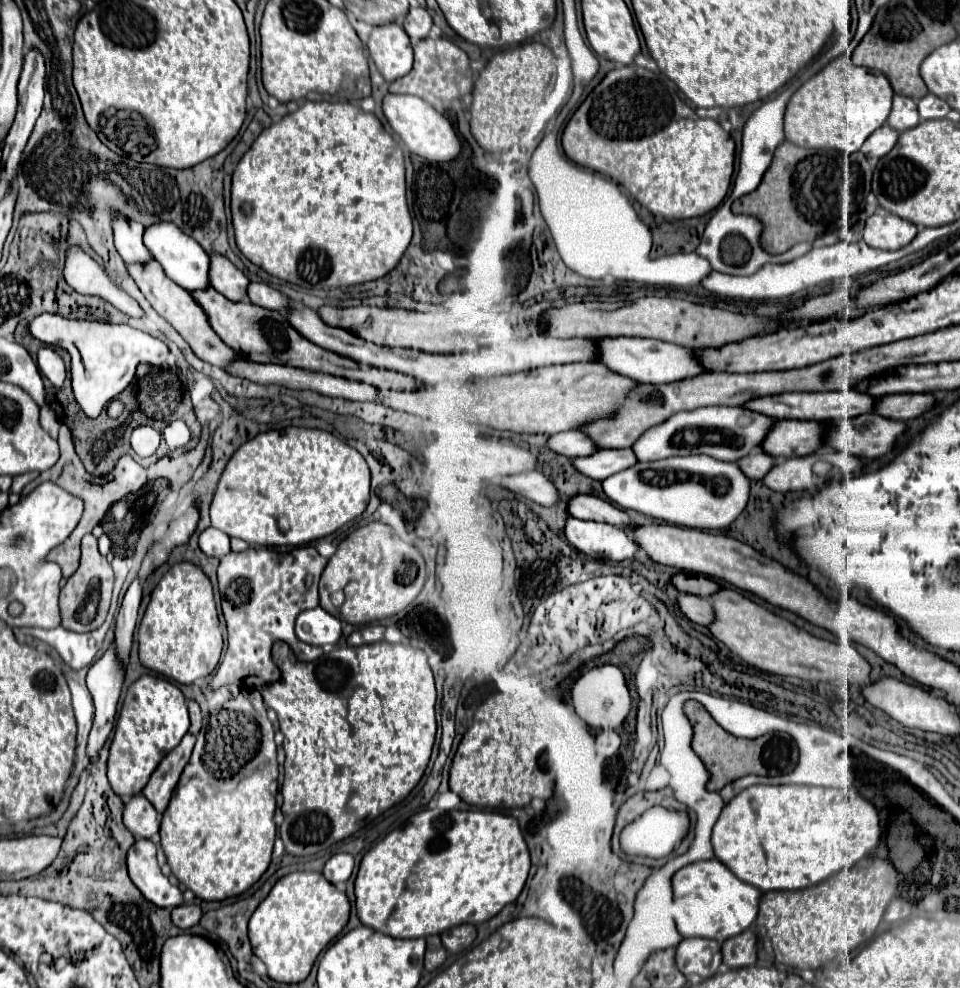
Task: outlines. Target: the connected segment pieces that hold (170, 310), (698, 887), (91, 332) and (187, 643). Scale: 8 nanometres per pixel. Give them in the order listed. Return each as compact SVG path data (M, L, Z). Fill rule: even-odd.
M150 259L144 265L142 263L126 263L126 269L128 269L128 275L134 279L134 283L138 285L138 289L142 291L142 295L156 309L156 313L160 317L164 317L182 335L182 339L192 347L196 357L200 357L202 361L206 361L210 365L224 367L224 363L228 363L228 359L236 355L224 341L220 341L220 337L212 331L212 327L208 327L206 315L204 315L204 311L200 311L200 307L196 307L196 301L192 299L192 295L188 291L184 291L180 285L172 283L172 279L168 279L164 275L158 261Z
M718 859L696 861L682 867L672 877L674 905L676 905L676 925L682 937L706 937L716 941L726 941L732 935L748 929L756 915L762 891L750 883L740 881L726 865Z
M42 313L36 315L26 325L26 329L32 337L48 345L58 345L64 349L64 341L74 343L82 363L72 363L72 389L78 405L92 419L96 419L96 415L100 415L100 411L134 381L138 363L164 365L168 357L168 347L160 339L132 329L128 325L112 325L100 321L70 321L60 315Z
M176 563L152 591L152 599L140 623L140 661L144 667L182 685L208 677L222 655L222 633L206 573L194 563Z

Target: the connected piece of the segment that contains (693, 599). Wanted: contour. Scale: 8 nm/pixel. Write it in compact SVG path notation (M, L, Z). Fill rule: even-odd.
M680 593L680 595L678 595L678 603L680 603L682 613L684 613L690 621L694 621L694 623L698 623L698 625L710 625L710 623L714 621L714 617L716 617L712 603L710 603L708 599L704 599L704 597Z

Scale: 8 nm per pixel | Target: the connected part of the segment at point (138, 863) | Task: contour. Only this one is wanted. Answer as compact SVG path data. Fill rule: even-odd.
M138 839L128 851L128 873L140 893L156 907L176 907L184 903L182 891L160 871L156 845L150 839Z

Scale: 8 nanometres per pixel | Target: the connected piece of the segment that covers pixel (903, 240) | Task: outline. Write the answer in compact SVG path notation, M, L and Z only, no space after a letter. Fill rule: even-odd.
M872 215L864 227L864 241L870 247L896 251L906 247L918 233L918 227L896 215Z

